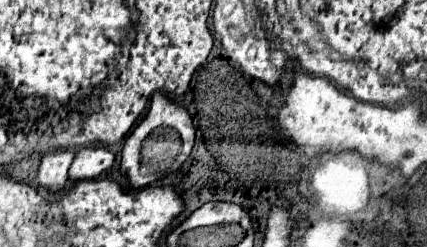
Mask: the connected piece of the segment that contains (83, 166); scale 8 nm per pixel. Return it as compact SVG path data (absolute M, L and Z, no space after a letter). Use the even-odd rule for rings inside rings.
M86 147L80 149L74 157L74 163L70 167L70 181L82 181L82 179L96 179L100 173L110 169L114 163L114 153L106 147Z

